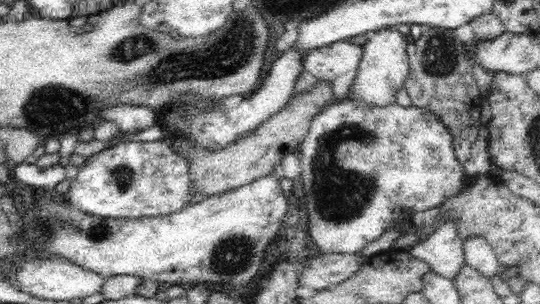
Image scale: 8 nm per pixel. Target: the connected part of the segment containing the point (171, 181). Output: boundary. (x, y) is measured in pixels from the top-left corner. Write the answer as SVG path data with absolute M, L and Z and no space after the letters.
M163 138L152 142L126 142L99 151L86 158L72 179L68 193L69 202L82 212L106 218L163 217L191 204L191 176L189 157L179 155Z

